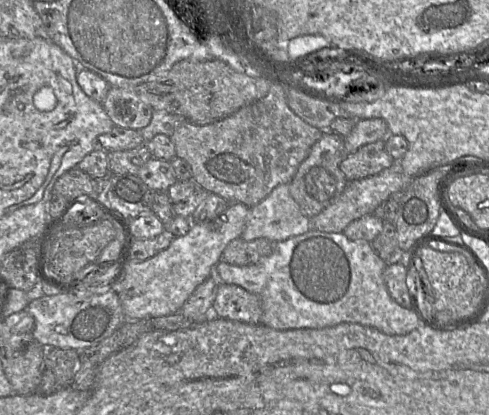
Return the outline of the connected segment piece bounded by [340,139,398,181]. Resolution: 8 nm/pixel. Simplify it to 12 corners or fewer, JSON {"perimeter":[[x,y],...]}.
{"perimeter":[[380,139],[347,154],[348,181],[378,174],[398,161]]}

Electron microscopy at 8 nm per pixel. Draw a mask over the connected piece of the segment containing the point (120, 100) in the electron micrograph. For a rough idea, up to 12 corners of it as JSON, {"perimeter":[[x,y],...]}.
{"perimeter":[[110,86],[102,105],[115,126],[146,127],[154,111],[133,88]]}

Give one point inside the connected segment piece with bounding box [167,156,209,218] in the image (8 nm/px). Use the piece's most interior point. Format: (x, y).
(186, 194)

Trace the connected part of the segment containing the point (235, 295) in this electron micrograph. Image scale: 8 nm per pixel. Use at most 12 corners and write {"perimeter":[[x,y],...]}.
{"perimeter":[[219,284],[212,315],[260,324],[261,299]]}

